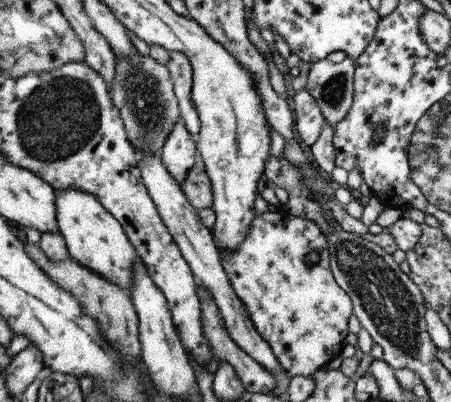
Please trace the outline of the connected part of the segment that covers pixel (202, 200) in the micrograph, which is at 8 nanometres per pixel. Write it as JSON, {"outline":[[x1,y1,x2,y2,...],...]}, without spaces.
{"outline":[[199,158,195,168,191,168,185,184,182,185,187,198,197,210,215,207,213,182,202,158]]}

